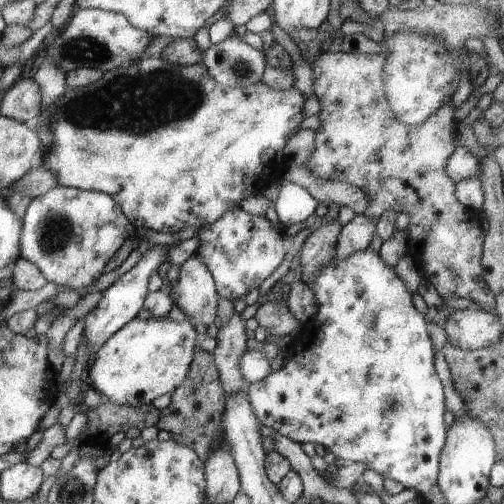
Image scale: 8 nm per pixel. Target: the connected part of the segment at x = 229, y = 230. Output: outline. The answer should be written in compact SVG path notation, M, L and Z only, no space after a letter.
M240 208L230 209L216 222L200 228L196 256L210 271L219 296L235 302L245 299L252 288L259 288L280 266L287 249L283 233L284 228L276 228L265 215L253 215Z

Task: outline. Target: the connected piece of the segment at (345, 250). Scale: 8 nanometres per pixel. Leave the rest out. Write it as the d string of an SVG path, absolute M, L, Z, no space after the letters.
M364 214L356 215L353 220L341 228L335 256L338 259L364 250L375 235L375 224Z

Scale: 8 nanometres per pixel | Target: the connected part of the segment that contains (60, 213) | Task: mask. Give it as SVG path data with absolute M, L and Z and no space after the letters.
M56 185L27 206L21 218L19 256L35 264L48 283L74 291L85 289L104 274L108 261L134 230L109 194Z

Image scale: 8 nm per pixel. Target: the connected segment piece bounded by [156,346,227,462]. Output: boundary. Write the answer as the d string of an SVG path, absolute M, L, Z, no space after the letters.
M197 346L185 381L171 392L171 403L160 411L156 426L168 430L173 441L193 448L204 462L210 447L219 445L224 438L222 415L226 399L212 353Z

